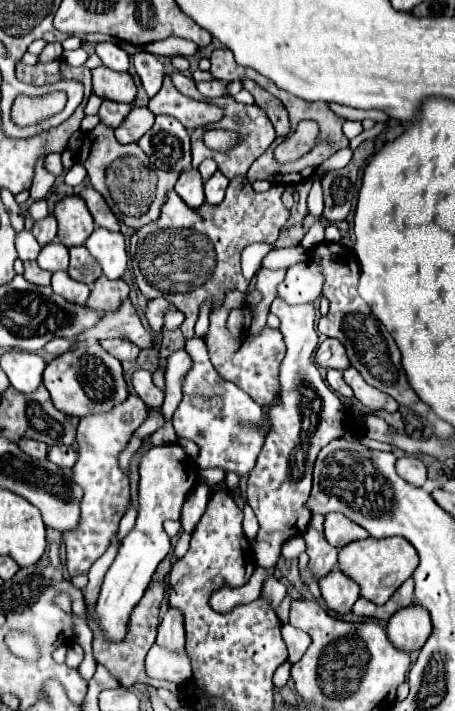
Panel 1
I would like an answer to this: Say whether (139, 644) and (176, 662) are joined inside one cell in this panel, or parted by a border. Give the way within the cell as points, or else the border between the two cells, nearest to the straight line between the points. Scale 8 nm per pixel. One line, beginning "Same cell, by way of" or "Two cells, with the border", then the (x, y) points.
Two cells, with the border (156, 642), (152, 645), (145, 658), (147, 676), (155, 680), (174, 682), (181, 686)

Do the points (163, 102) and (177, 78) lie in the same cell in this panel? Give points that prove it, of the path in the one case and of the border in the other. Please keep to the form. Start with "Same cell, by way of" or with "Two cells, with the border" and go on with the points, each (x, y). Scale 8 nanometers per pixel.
Two cells, with the border (171, 76), (171, 80), (174, 84), (174, 87), (177, 87), (184, 95), (193, 97), (197, 100), (206, 99)

